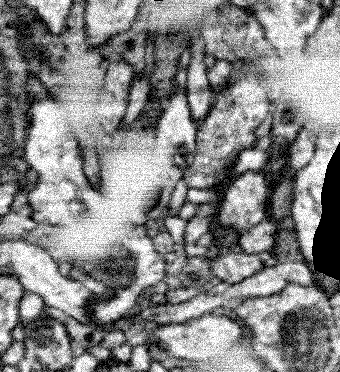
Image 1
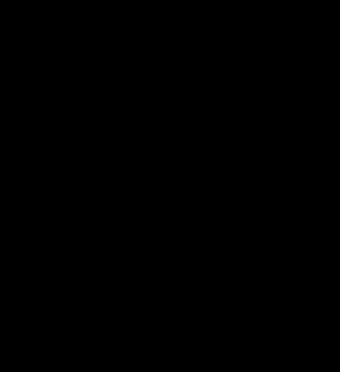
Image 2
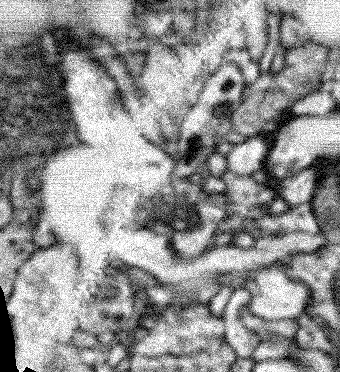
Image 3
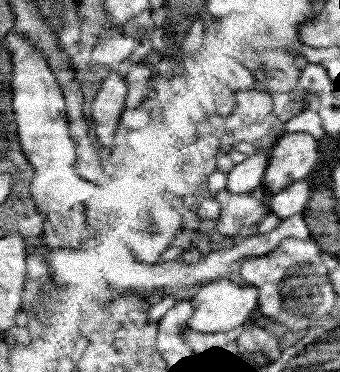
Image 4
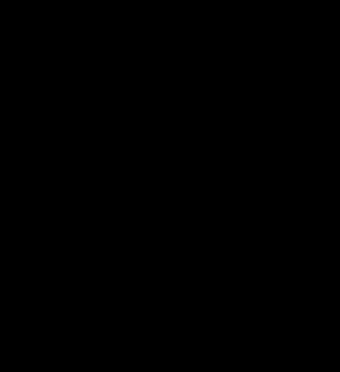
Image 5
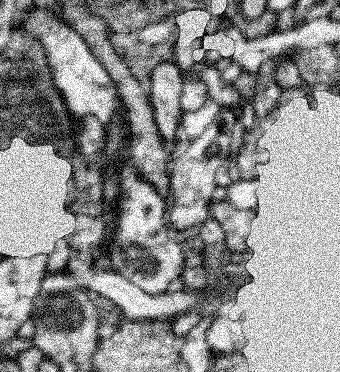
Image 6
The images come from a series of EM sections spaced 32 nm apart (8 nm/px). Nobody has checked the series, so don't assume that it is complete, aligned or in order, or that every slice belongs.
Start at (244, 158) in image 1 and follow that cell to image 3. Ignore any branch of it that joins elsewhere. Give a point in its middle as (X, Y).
(320, 103)

